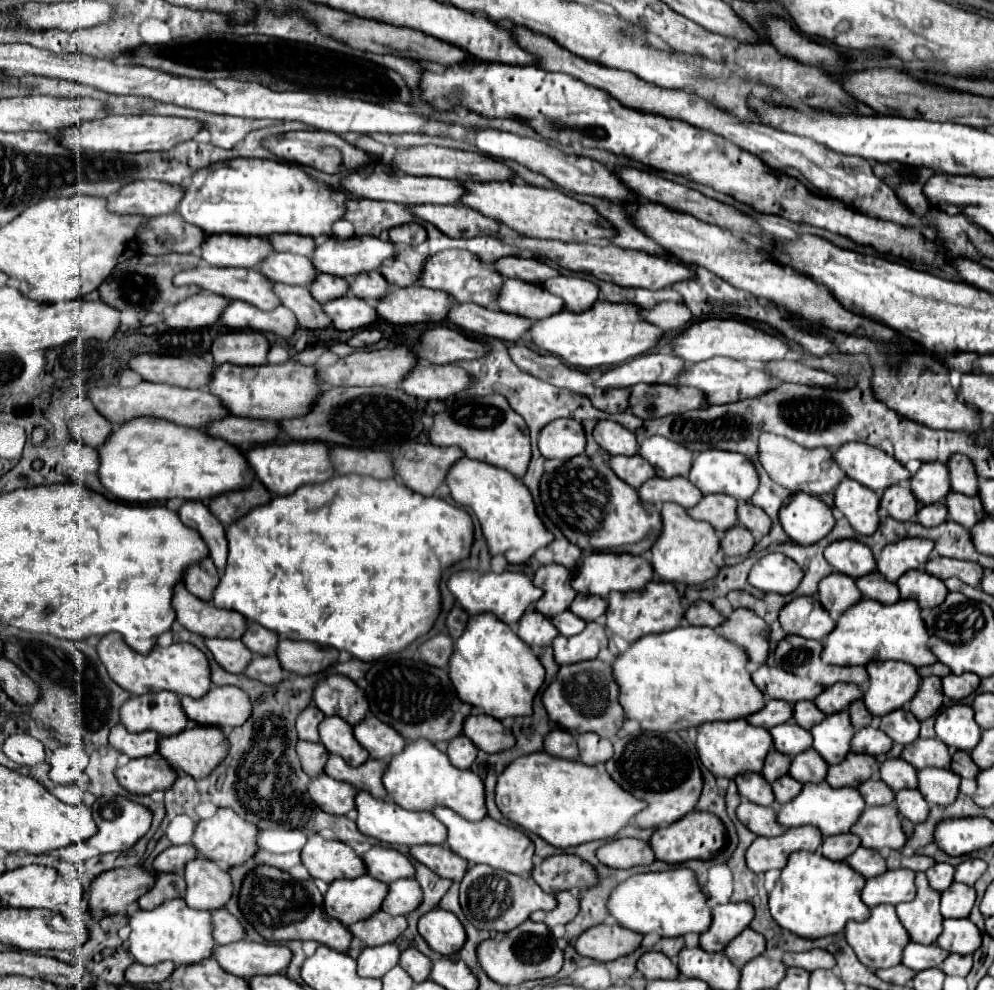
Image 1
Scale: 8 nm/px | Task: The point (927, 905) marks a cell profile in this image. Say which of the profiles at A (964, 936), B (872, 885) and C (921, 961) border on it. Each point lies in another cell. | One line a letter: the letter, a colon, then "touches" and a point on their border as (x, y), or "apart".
A: touches (941, 931)
B: touches (916, 892)
C: touches (922, 943)

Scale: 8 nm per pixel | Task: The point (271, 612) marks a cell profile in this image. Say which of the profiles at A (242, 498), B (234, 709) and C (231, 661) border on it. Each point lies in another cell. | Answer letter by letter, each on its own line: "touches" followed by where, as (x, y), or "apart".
A: touches (250, 511)
B: apart
C: apart

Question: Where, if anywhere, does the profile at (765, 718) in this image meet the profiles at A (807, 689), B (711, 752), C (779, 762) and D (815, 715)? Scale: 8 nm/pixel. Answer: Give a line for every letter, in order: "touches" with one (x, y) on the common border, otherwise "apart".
A: touches (780, 700)
B: touches (756, 725)
C: apart
D: touches (793, 712)

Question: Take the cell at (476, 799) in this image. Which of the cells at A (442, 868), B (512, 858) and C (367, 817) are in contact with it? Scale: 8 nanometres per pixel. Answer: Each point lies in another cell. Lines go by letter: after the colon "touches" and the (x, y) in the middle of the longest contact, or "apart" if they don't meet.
A: apart
B: touches (459, 813)
C: touches (405, 808)

